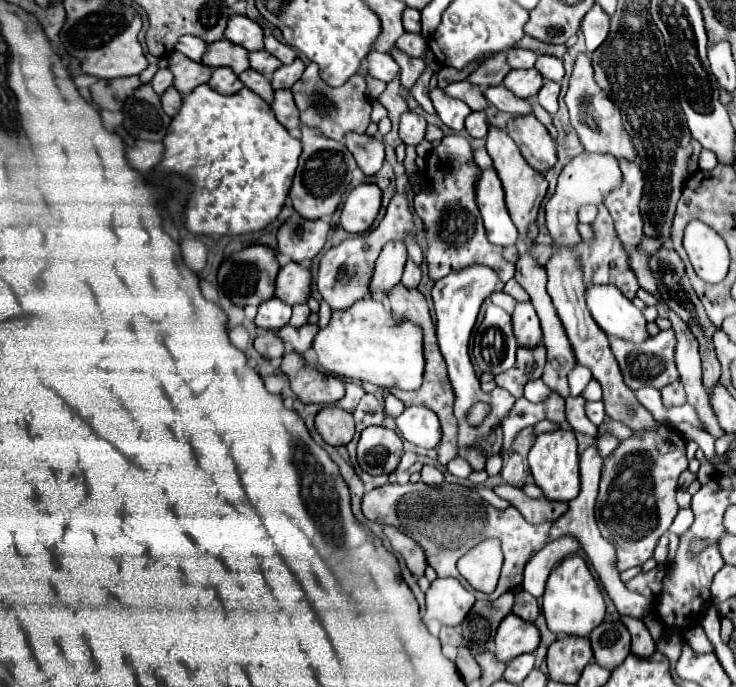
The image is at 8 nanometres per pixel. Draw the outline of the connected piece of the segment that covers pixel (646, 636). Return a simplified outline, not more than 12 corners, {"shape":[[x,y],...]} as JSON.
{"shape":[[622,616],[632,634],[632,654],[648,658],[656,650],[648,628]]}

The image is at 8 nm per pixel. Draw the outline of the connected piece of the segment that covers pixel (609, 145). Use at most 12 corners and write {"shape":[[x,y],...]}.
{"shape":[[576,56],[566,104],[586,152],[638,158],[618,108]]}

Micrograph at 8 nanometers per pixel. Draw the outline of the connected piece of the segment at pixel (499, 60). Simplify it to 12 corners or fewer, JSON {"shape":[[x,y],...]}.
{"shape":[[506,54],[488,56],[468,80],[488,88],[510,72]]}

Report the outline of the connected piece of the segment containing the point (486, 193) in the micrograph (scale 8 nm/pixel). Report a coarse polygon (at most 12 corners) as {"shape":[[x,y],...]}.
{"shape":[[484,170],[476,184],[478,208],[492,244],[518,240],[500,178]]}

